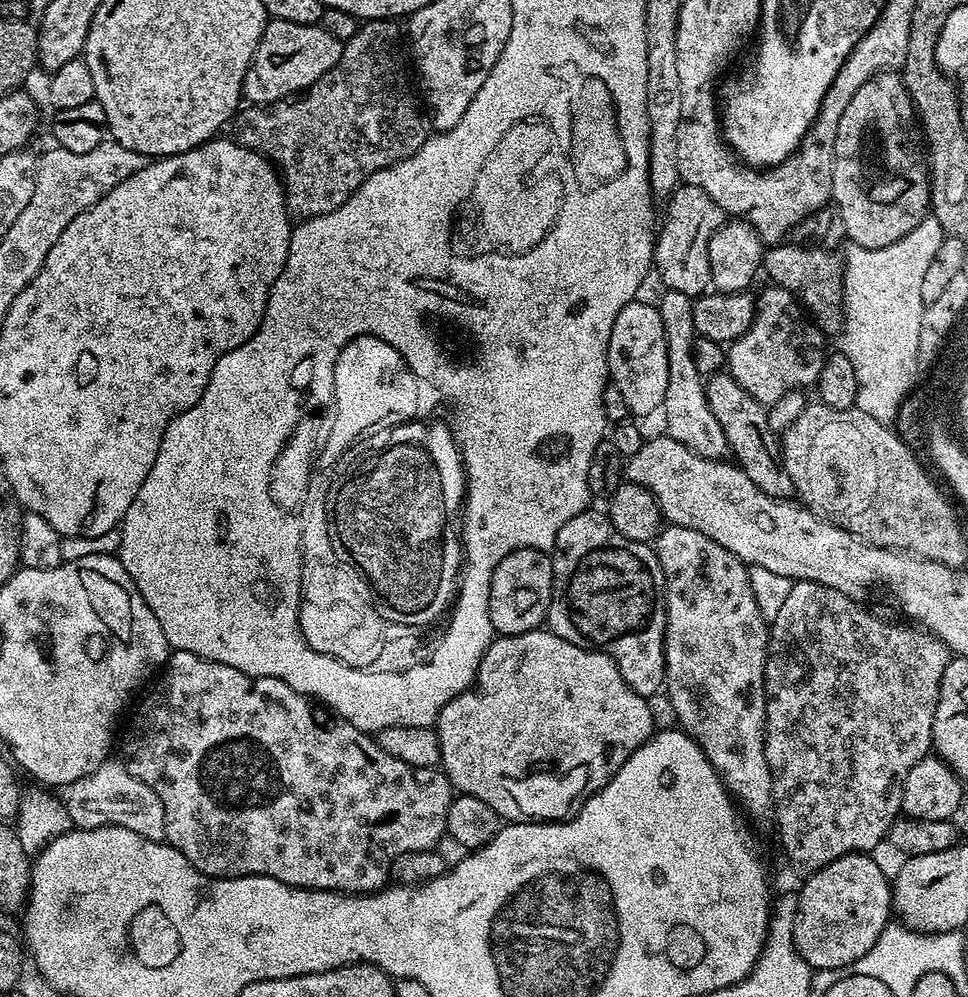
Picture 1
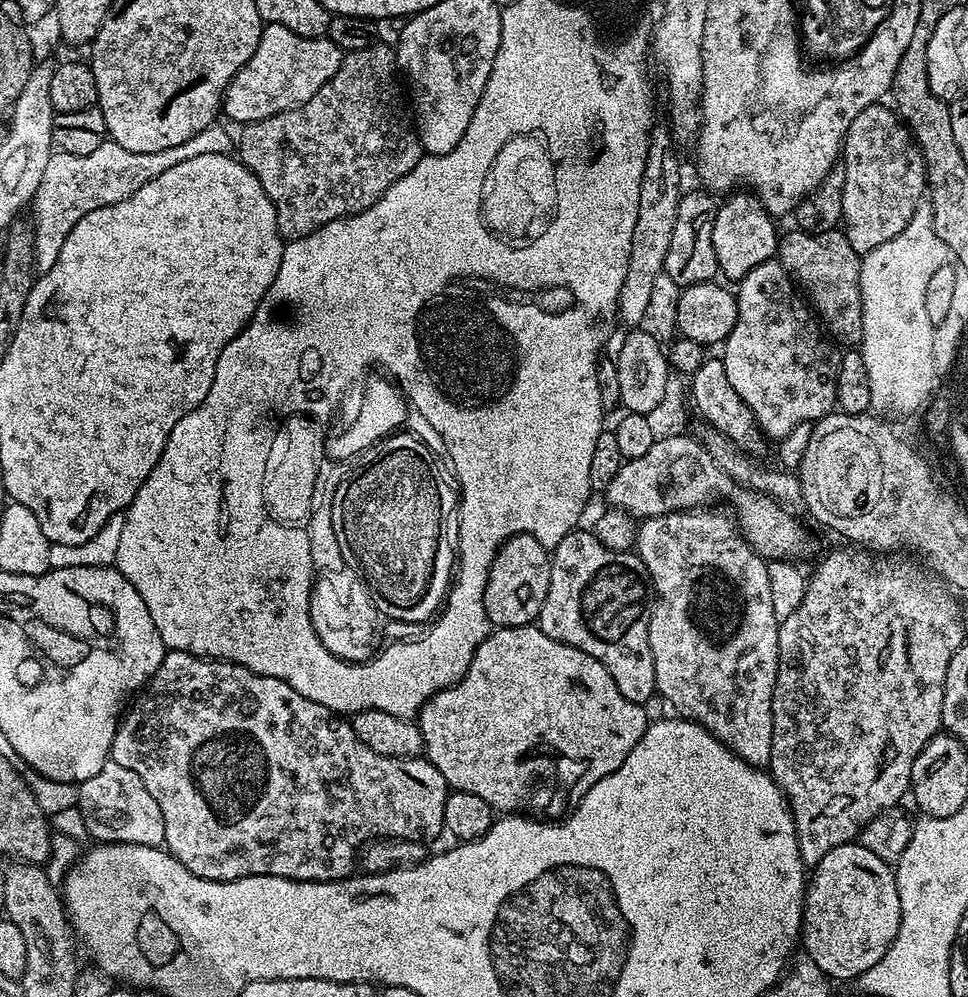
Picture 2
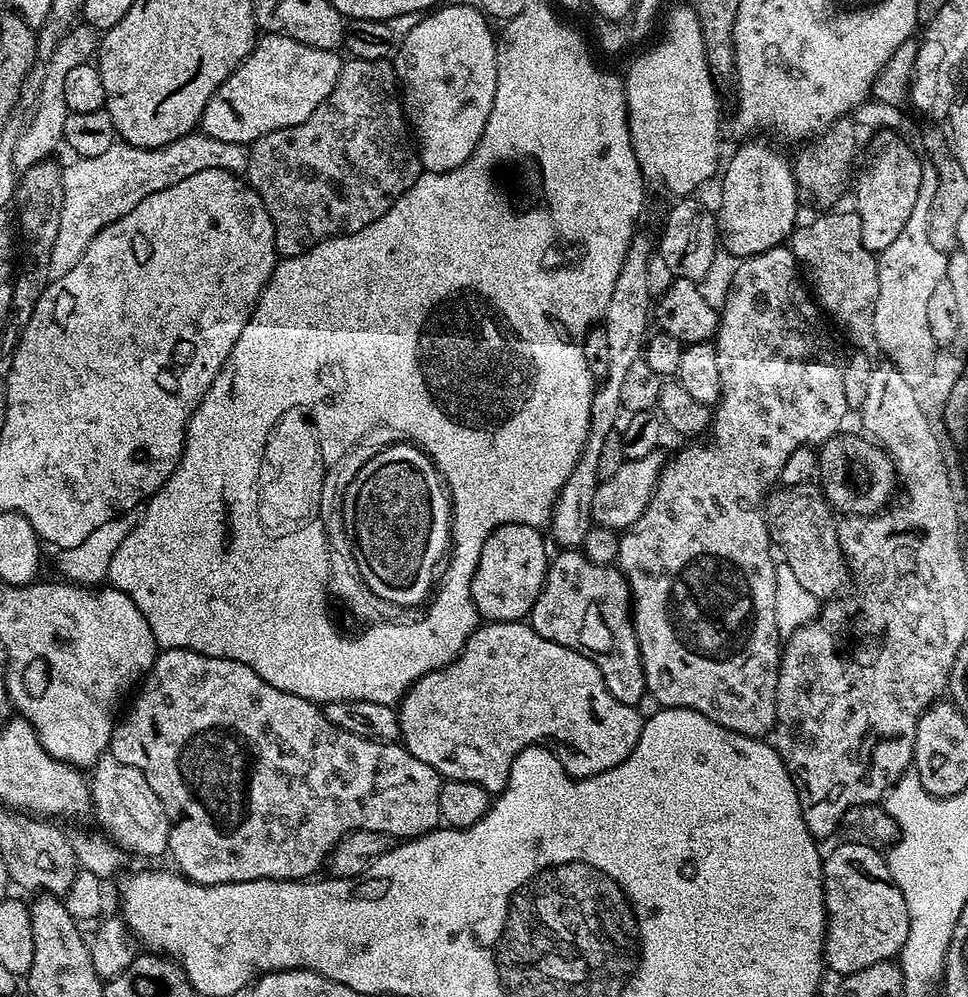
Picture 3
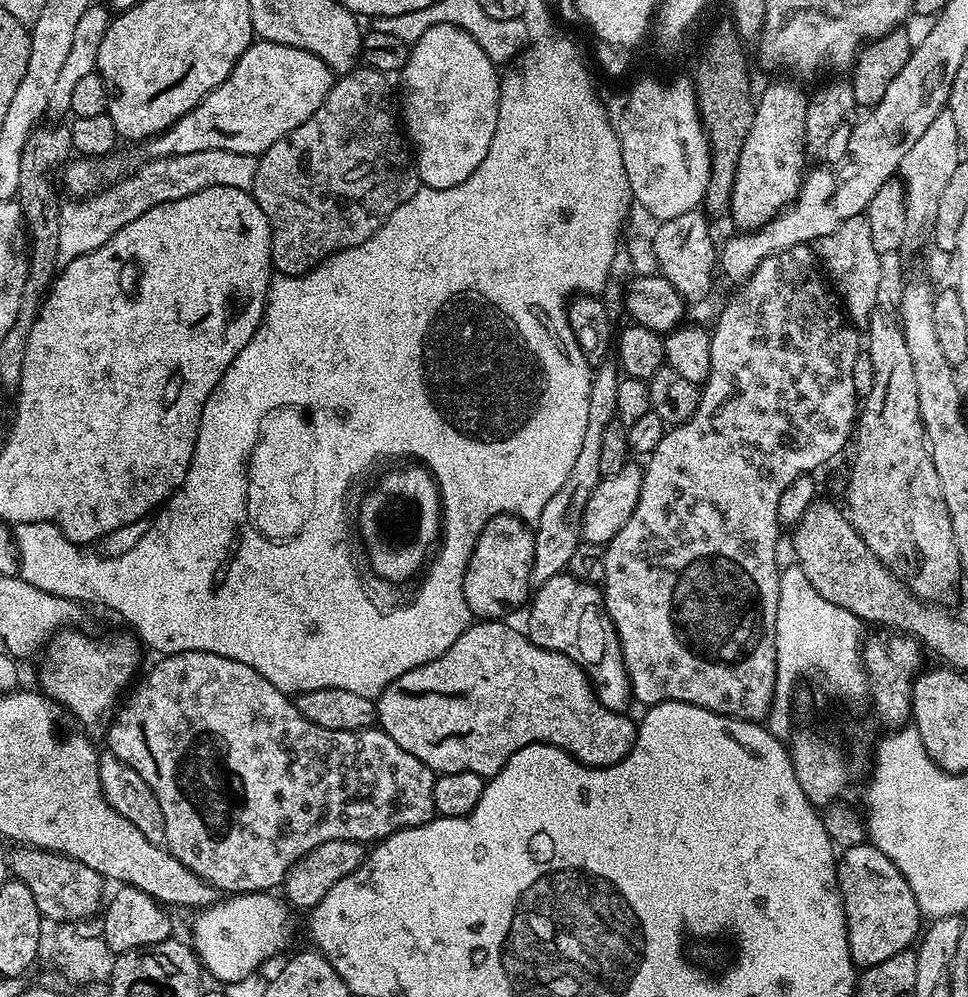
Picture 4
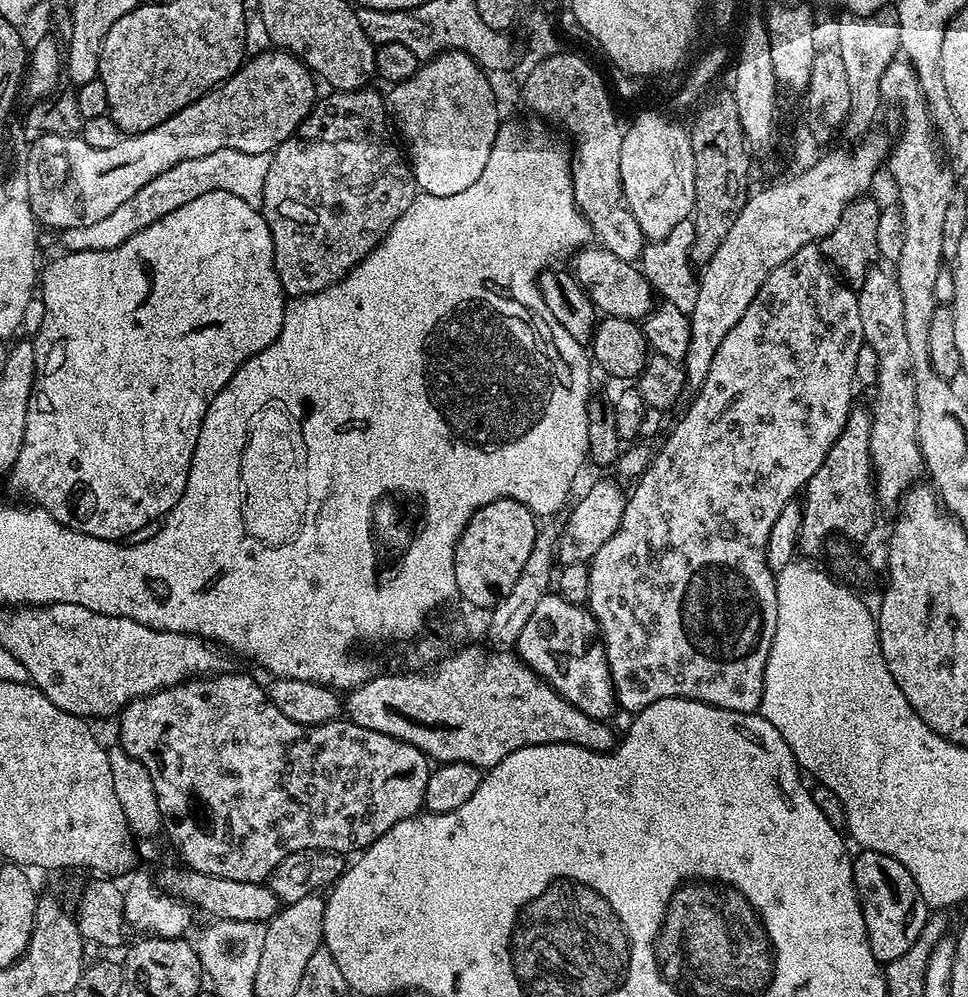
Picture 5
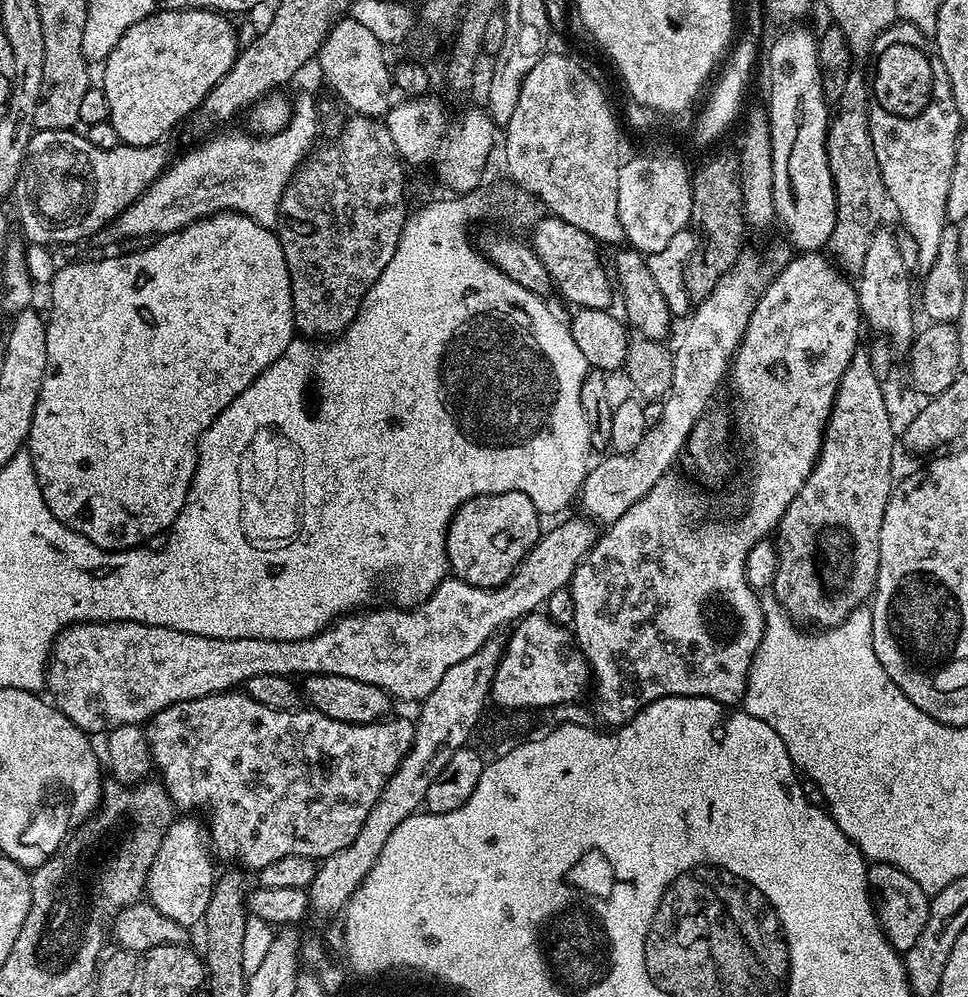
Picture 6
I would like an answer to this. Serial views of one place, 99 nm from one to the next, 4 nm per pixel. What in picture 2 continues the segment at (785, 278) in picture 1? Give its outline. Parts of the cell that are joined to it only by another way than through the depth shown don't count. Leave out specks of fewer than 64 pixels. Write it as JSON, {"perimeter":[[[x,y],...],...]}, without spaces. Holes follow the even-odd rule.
{"perimeter":[[[840,230],[818,233],[793,231],[785,236],[783,233],[776,245],[776,256],[781,266],[802,289],[807,303],[818,313],[823,327],[837,341],[858,342],[862,338],[861,253],[850,246],[847,235]]]}

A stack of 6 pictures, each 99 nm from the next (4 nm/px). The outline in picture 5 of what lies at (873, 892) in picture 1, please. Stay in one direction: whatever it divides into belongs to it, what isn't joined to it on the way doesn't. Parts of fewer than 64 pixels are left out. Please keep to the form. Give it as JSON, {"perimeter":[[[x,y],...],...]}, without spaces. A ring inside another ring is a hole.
{"perimeter":[[[860,850],[852,861],[852,877],[864,915],[868,945],[881,962],[897,960],[918,942],[918,934],[928,925],[930,909],[922,898],[910,870],[886,854]]]}

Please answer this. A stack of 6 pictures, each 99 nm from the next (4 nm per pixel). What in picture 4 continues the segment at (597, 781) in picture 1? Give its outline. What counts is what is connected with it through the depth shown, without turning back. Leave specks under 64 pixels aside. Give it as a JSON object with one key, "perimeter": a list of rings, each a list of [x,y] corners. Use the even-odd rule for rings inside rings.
{"perimeter":[[[498,619],[480,620],[469,624],[467,630],[458,634],[458,642],[454,642],[454,646],[450,646],[450,650],[446,650],[446,654],[442,654],[438,658],[402,674],[402,678],[390,682],[390,686],[386,686],[386,690],[382,690],[379,696],[375,697],[376,724],[380,731],[390,738],[394,738],[394,742],[398,742],[398,746],[402,746],[402,750],[406,750],[406,754],[414,754],[414,758],[418,758],[418,762],[425,764],[433,774],[473,772],[479,776],[491,778],[497,776],[502,770],[502,766],[506,766],[508,759],[527,744],[553,744],[554,747],[562,749],[563,752],[569,752],[575,760],[589,764],[592,768],[605,768],[611,764],[617,764],[622,758],[626,758],[626,754],[636,741],[638,724],[625,713],[615,712],[606,706],[602,706],[602,702],[596,697],[596,691],[592,689],[587,674],[574,661],[566,658],[564,654],[558,654],[538,646],[521,629],[519,632],[518,629],[511,628],[510,625],[504,623],[508,622]]]}

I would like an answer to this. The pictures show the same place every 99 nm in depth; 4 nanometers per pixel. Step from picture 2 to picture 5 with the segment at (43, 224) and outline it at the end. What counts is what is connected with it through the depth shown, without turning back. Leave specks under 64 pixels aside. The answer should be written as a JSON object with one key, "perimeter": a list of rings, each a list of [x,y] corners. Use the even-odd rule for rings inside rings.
{"perimeter":[[[214,150],[214,154],[206,154],[206,158],[190,158],[186,162],[178,162],[166,170],[166,174],[158,174],[151,182],[146,182],[134,198],[122,202],[114,214],[102,218],[102,222],[94,222],[94,226],[78,226],[66,228],[59,233],[63,246],[70,252],[97,252],[122,246],[126,238],[138,234],[150,222],[158,222],[158,218],[166,218],[170,210],[178,210],[178,206],[186,206],[186,202],[194,202],[202,194],[210,194],[210,190],[226,190],[226,194],[238,194],[242,202],[250,202],[257,206],[264,203],[264,187],[266,186],[266,170],[270,170],[271,155],[242,154],[242,150]]]}

